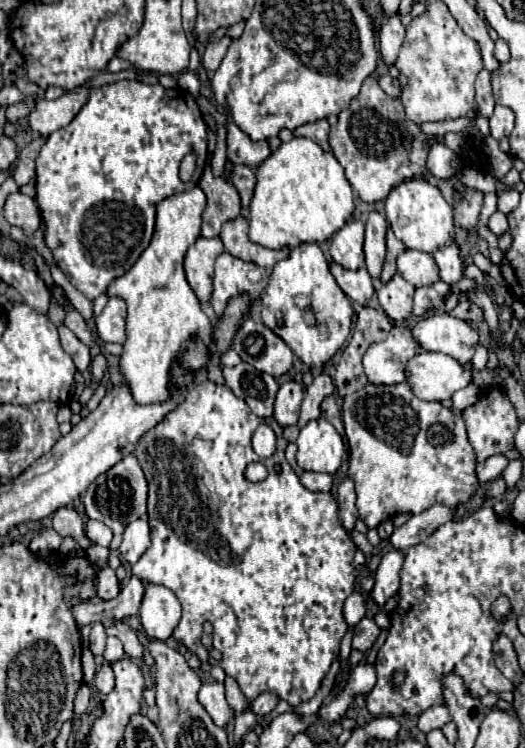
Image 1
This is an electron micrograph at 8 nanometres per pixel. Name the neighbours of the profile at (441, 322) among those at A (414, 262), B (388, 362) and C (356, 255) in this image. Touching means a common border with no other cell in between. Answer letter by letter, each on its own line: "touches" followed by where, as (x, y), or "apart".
A: apart
B: touches (415, 339)
C: apart

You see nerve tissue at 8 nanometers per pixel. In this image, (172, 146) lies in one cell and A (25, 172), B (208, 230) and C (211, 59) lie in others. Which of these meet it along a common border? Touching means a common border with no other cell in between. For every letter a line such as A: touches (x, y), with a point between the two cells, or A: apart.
A: touches (36, 159)
B: touches (201, 176)
C: apart

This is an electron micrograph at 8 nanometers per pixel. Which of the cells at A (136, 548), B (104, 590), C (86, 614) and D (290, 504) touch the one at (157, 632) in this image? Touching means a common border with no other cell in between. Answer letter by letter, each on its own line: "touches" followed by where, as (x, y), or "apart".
A: apart
B: apart
C: touches (141, 600)
D: touches (176, 598)

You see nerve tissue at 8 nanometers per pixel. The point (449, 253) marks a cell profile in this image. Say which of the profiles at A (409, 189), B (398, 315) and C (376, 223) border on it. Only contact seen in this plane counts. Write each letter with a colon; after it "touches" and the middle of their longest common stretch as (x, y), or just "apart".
A: touches (442, 246)
B: apart
C: apart

